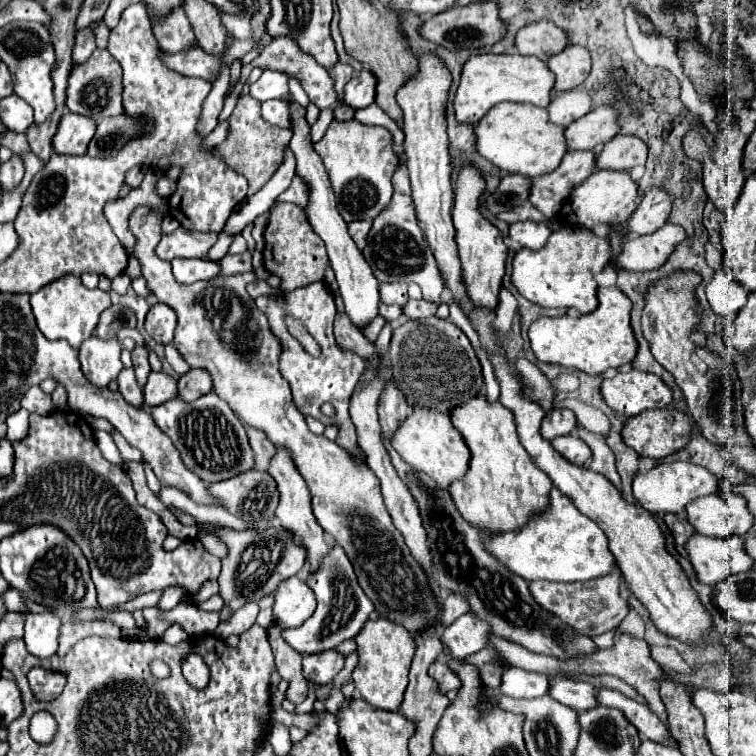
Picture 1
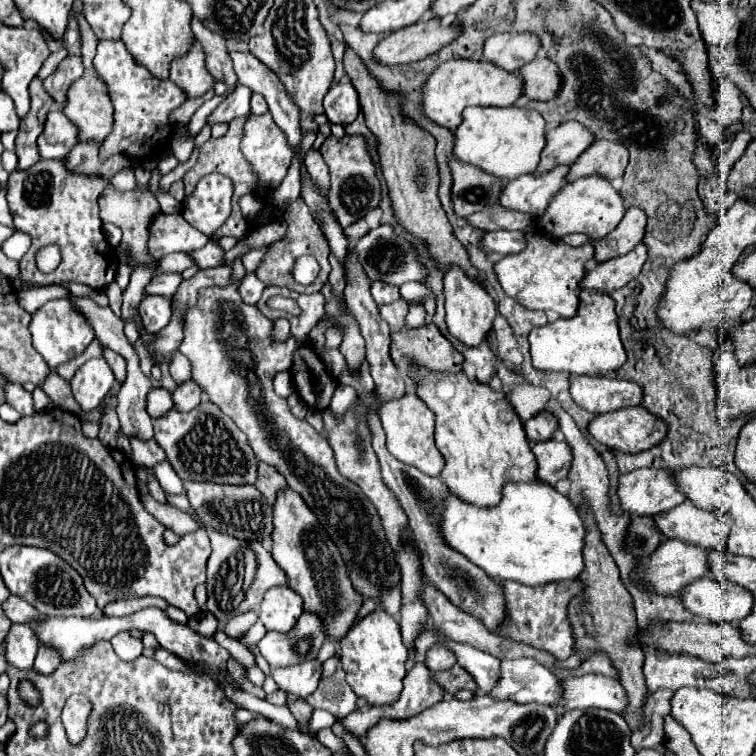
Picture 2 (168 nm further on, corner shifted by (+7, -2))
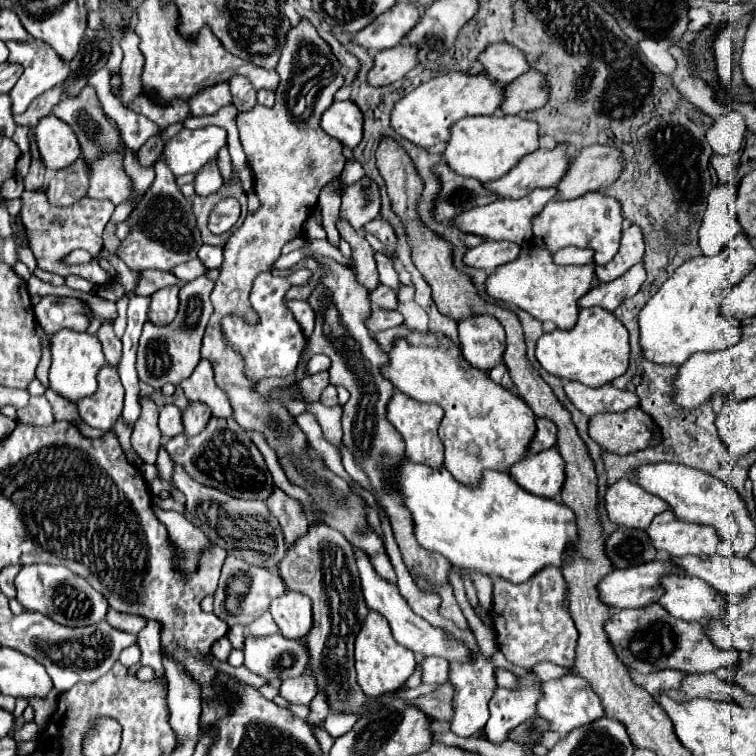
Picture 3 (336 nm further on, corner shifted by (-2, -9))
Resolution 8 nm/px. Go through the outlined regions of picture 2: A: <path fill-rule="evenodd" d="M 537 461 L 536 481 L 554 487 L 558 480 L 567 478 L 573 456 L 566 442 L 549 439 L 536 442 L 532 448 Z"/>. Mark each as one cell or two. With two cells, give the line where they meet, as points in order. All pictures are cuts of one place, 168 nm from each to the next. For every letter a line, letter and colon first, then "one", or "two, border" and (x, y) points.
A: one

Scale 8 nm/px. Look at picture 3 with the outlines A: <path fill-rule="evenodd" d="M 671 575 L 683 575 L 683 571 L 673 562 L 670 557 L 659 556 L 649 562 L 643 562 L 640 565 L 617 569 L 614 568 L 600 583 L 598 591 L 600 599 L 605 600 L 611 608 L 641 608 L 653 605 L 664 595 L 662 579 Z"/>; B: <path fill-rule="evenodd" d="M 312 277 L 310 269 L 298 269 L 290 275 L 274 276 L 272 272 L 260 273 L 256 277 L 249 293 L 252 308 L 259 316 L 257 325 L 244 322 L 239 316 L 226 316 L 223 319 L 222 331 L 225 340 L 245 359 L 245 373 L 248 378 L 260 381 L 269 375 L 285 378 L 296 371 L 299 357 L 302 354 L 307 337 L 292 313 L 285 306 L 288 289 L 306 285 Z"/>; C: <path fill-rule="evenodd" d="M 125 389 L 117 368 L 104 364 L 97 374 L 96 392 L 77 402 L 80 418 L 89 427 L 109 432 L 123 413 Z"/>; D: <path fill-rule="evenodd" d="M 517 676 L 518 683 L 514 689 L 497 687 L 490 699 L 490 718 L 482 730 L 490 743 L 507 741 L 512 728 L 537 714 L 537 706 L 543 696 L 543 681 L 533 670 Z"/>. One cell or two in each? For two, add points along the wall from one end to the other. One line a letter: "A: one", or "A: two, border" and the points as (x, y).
A: one
B: one
C: one
D: one

